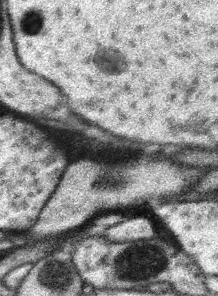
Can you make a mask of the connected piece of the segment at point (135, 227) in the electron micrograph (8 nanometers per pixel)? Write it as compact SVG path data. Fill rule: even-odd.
M135 216L116 225L110 226L103 232L103 237L110 242L138 241L155 238L158 235L154 229L155 223L146 216Z

